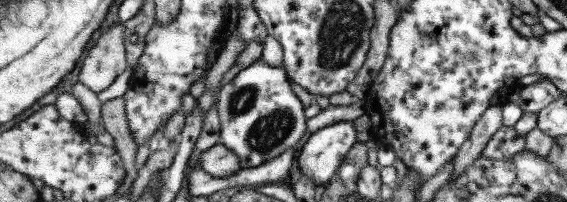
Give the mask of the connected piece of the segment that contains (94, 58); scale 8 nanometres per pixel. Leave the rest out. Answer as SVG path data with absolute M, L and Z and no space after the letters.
M115 22L89 52L80 81L98 93L111 88L130 66L126 42L126 24Z

